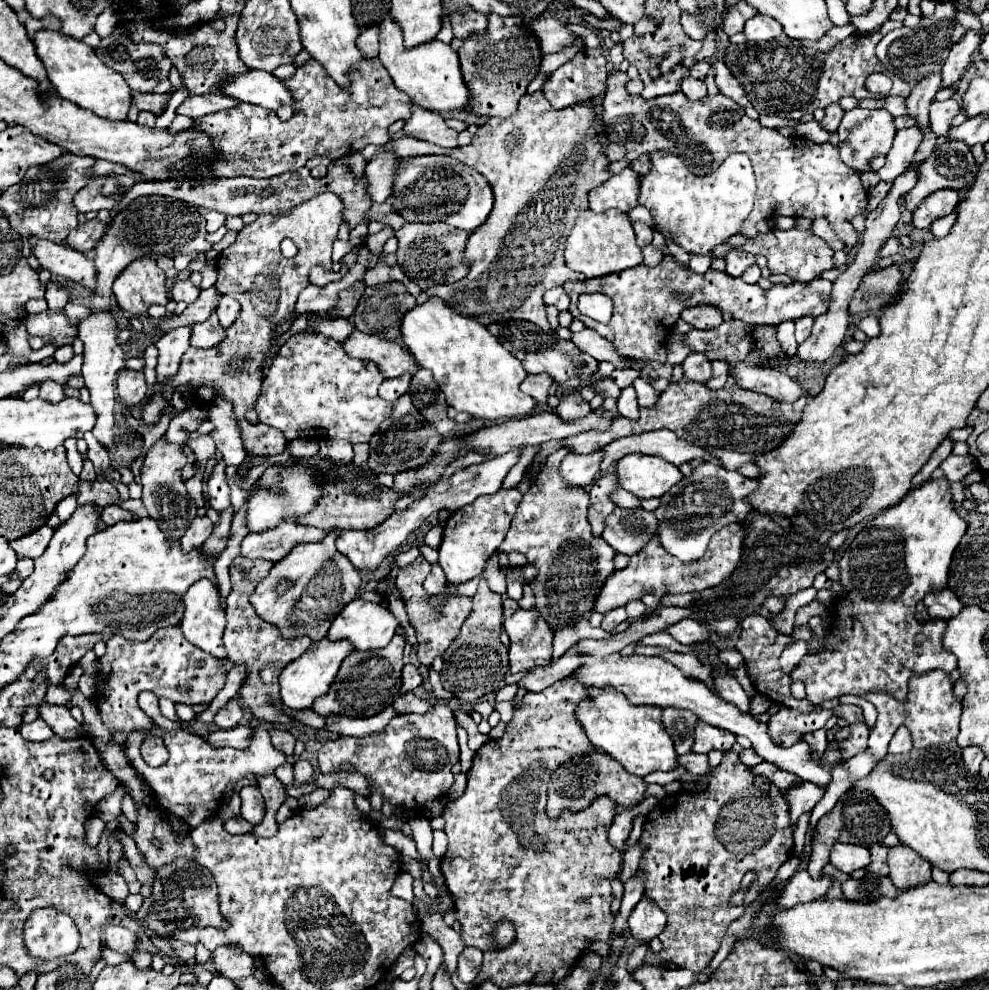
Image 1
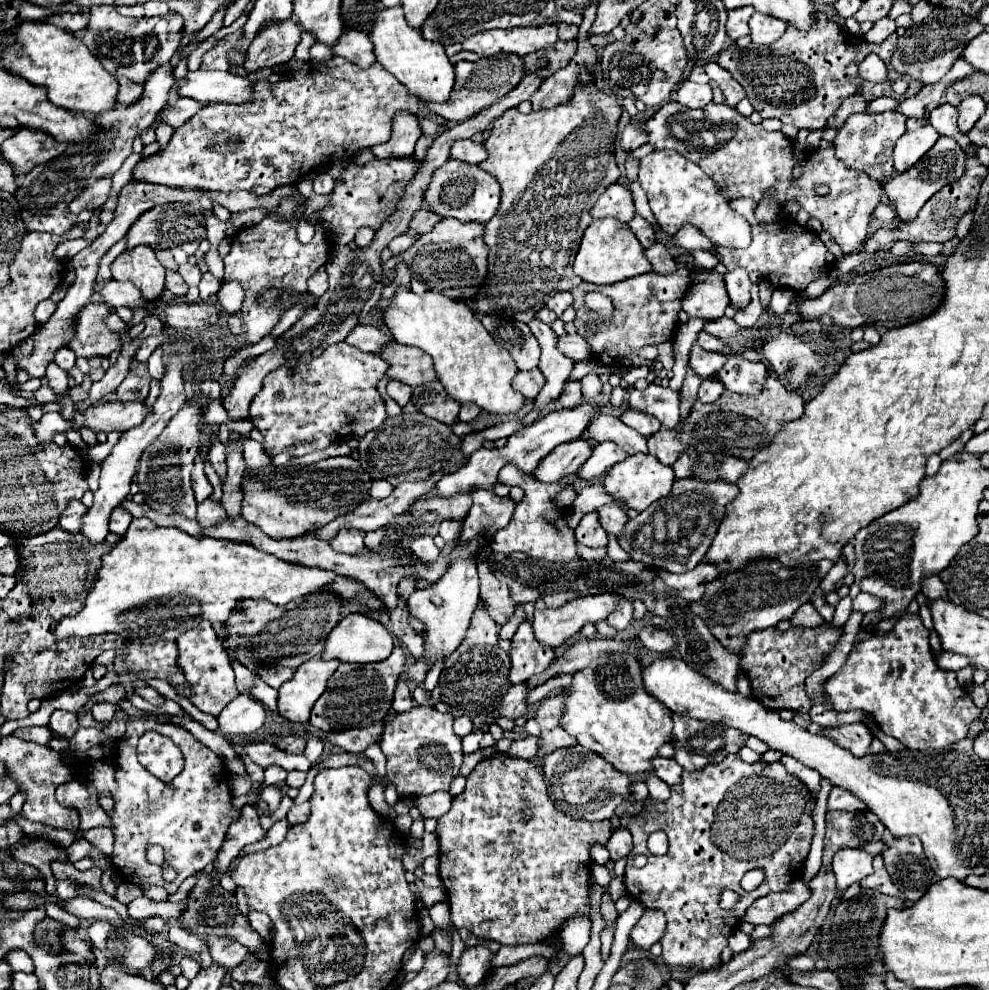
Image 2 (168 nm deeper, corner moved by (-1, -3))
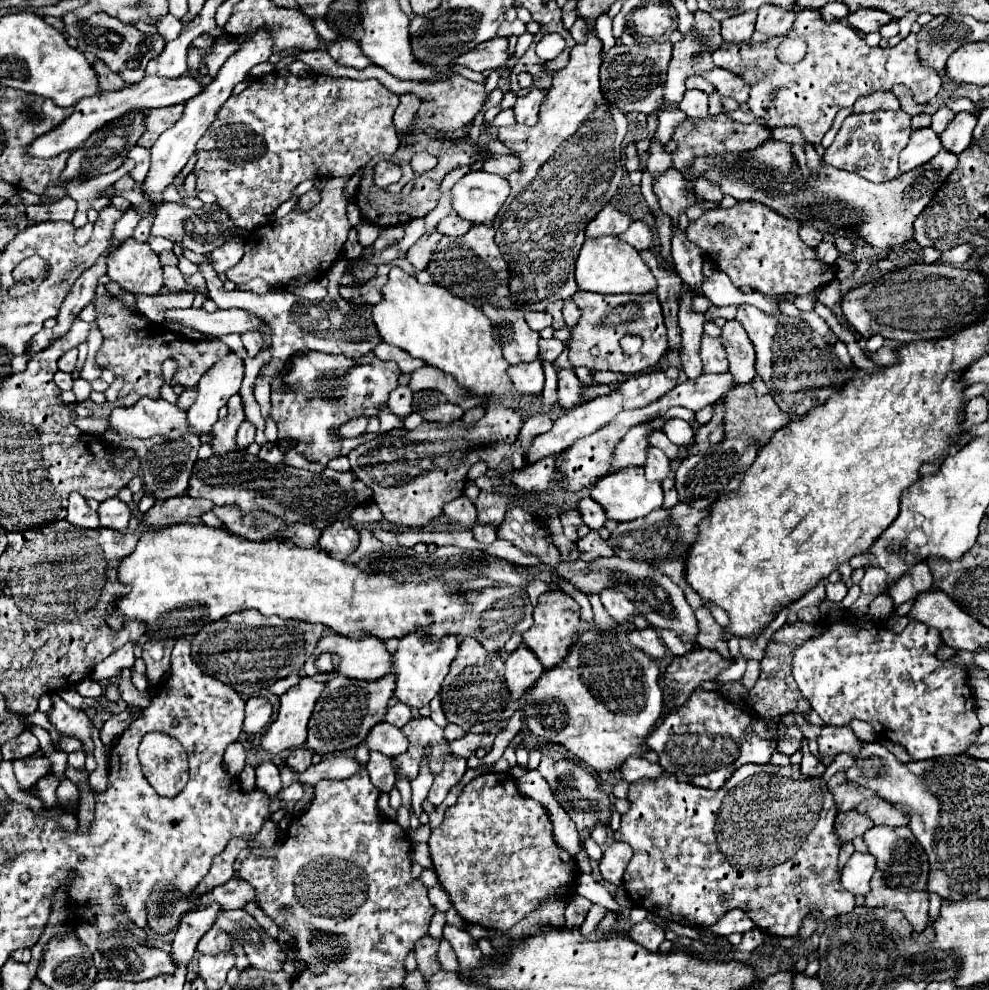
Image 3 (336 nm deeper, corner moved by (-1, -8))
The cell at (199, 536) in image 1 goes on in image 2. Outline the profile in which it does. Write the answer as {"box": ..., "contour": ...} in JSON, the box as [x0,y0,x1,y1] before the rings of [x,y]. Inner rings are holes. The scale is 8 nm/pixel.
{"box":[197,499,227,527],"contour":[[[205,499],[203,503],[197,505],[197,521],[203,525],[203,527],[211,527],[211,525],[217,525],[221,521],[227,519],[227,511],[223,509],[223,505],[219,501],[211,501],[211,499]]]}

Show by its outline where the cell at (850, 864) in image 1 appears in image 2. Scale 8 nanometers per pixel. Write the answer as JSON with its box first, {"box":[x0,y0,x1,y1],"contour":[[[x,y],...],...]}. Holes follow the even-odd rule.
{"box":[833,849,873,895],"contour":[[[841,849],[833,857],[833,873],[837,877],[837,895],[873,873],[873,855],[863,849]]]}

